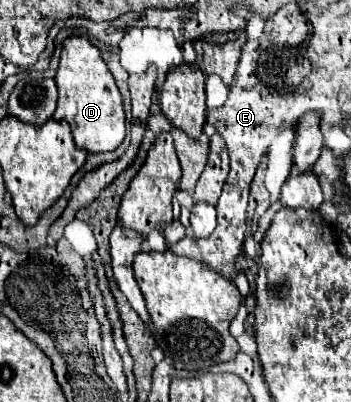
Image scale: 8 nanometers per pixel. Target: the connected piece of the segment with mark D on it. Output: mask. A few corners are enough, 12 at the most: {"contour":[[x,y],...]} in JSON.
{"contour":[[82,37],[62,43],[54,121],[78,149],[124,141],[120,91]]}

